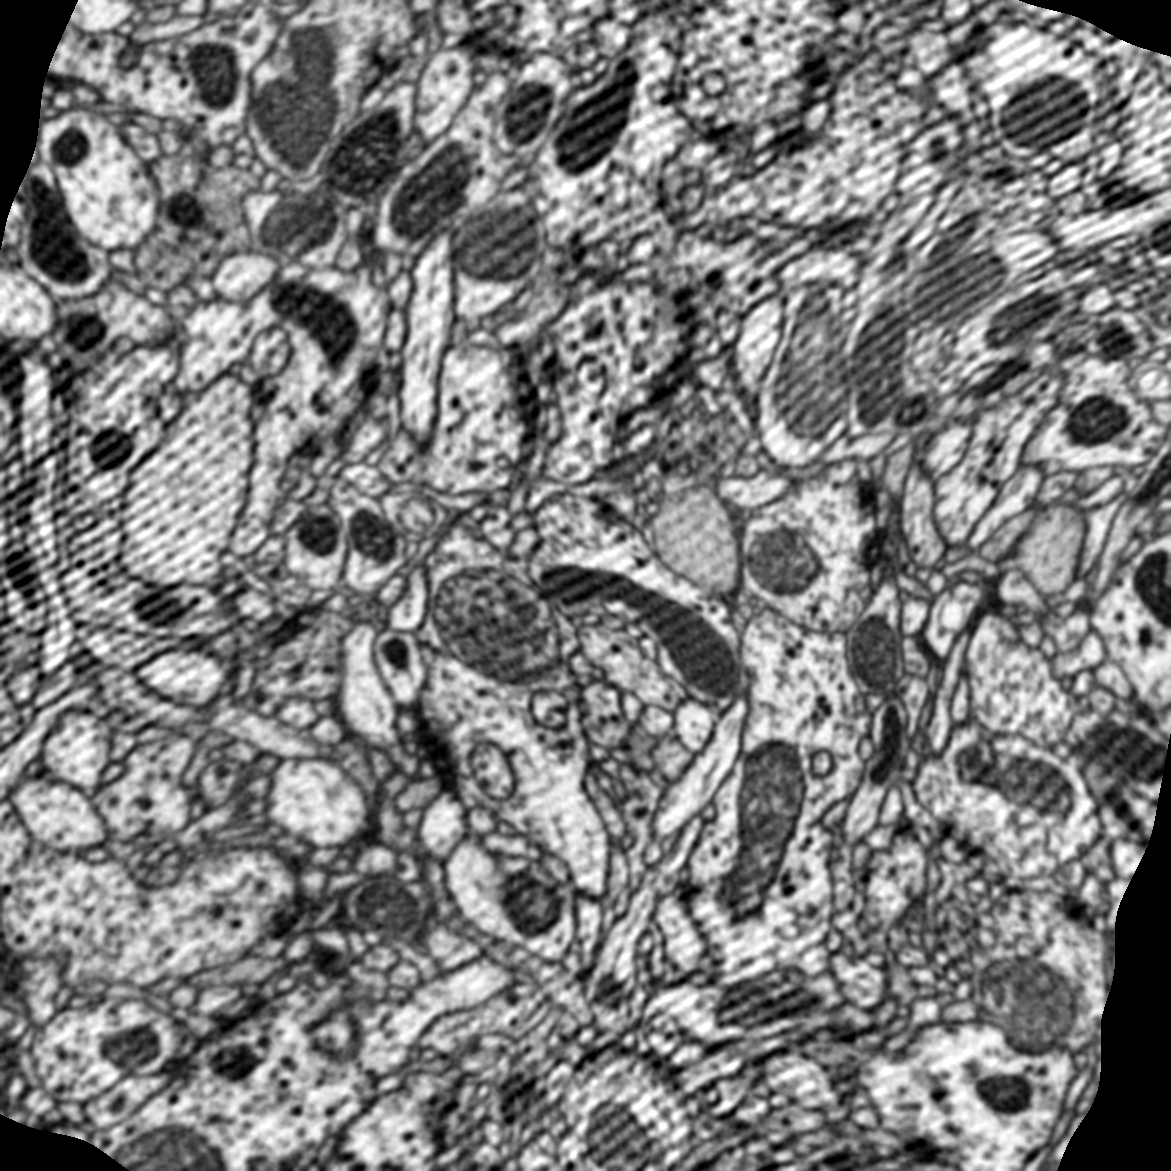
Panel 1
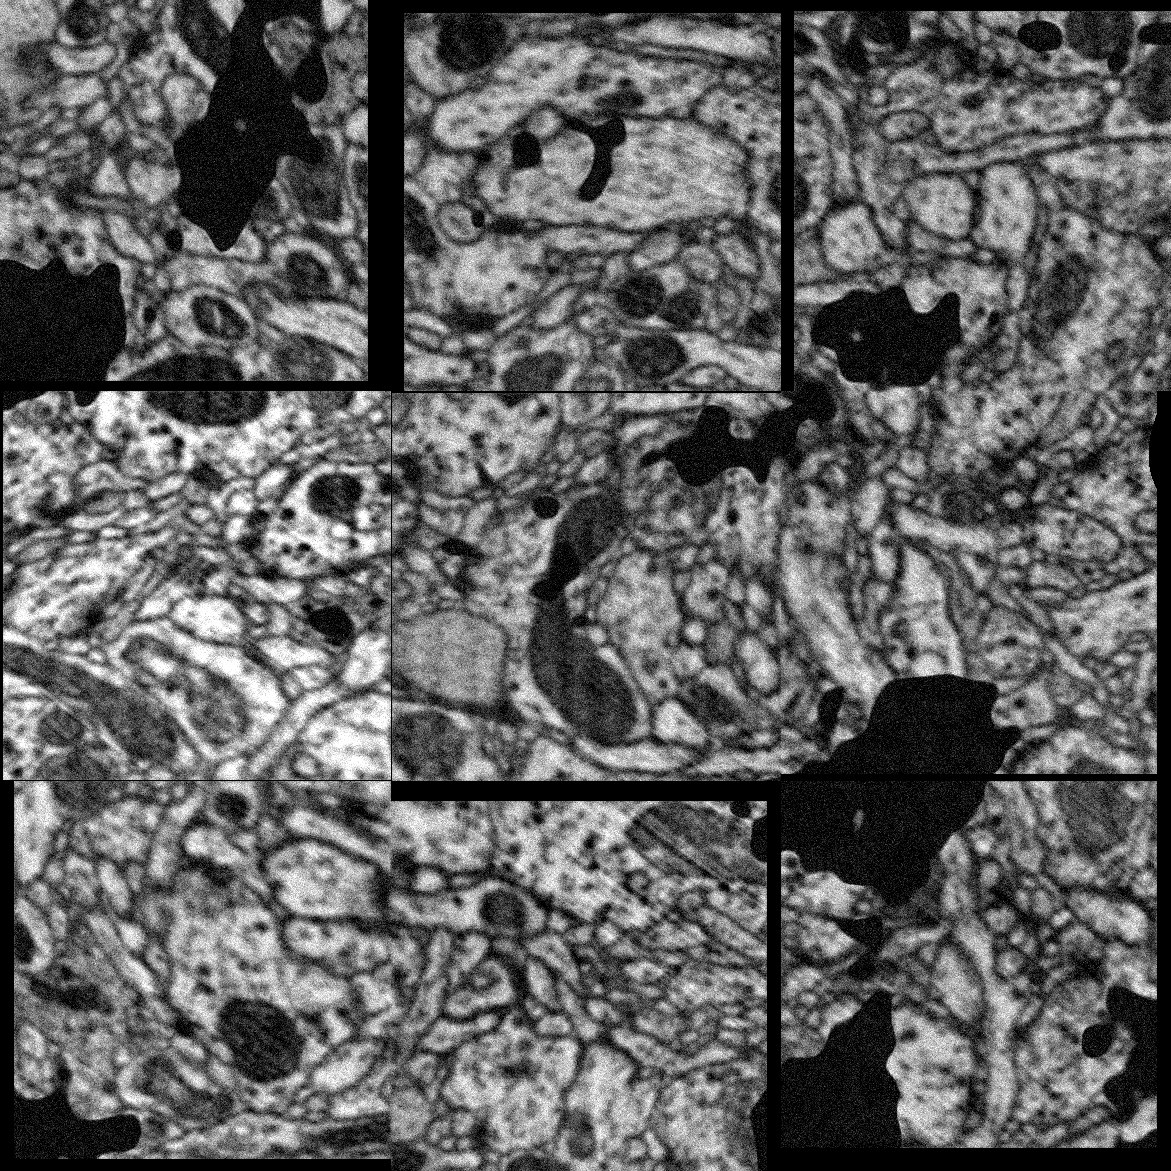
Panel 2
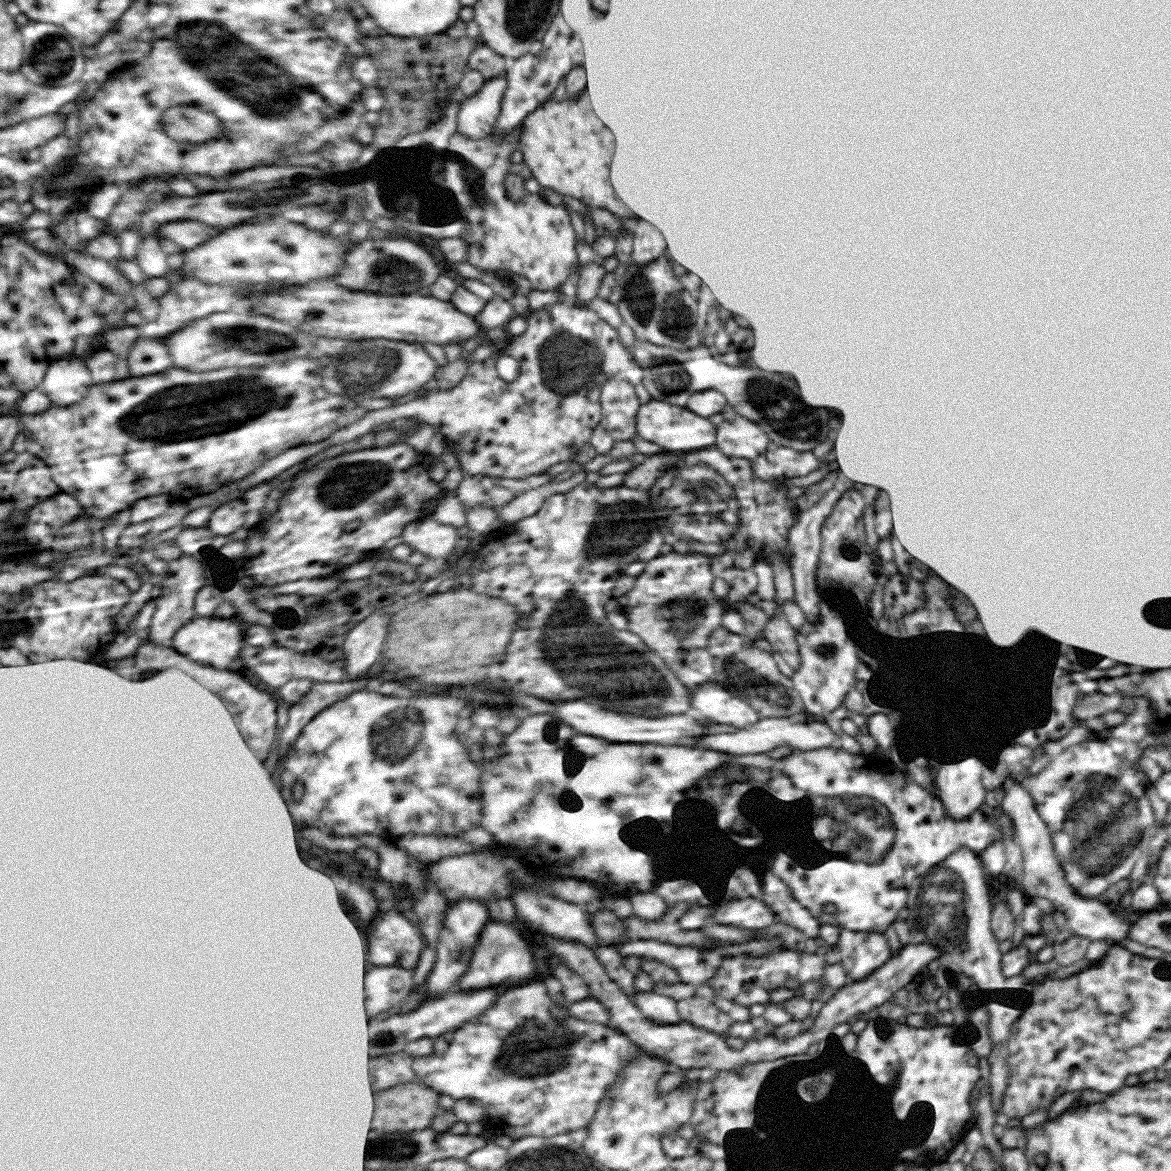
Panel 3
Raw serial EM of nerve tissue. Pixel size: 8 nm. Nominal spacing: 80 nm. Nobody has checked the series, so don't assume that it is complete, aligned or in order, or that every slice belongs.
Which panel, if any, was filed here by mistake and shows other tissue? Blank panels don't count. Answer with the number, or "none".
none

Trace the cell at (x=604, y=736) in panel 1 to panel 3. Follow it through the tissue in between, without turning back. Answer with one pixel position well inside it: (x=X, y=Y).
(x=743, y=583)

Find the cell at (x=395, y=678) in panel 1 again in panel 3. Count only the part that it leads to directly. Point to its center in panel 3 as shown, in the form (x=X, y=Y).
(x=743, y=438)

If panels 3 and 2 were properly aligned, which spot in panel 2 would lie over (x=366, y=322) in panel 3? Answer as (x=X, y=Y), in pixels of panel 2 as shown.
(x=296, y=318)

